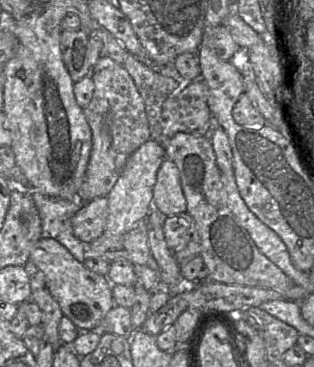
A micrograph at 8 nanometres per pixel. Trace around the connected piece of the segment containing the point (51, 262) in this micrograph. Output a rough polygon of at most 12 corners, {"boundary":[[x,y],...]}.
{"boundary":[[40,238],[29,260],[64,316],[97,331],[115,305],[107,277]]}

